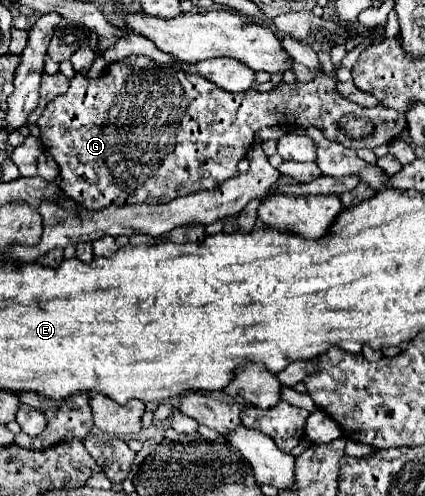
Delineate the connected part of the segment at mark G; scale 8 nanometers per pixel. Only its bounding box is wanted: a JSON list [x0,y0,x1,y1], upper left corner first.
[38,55,406,211]

